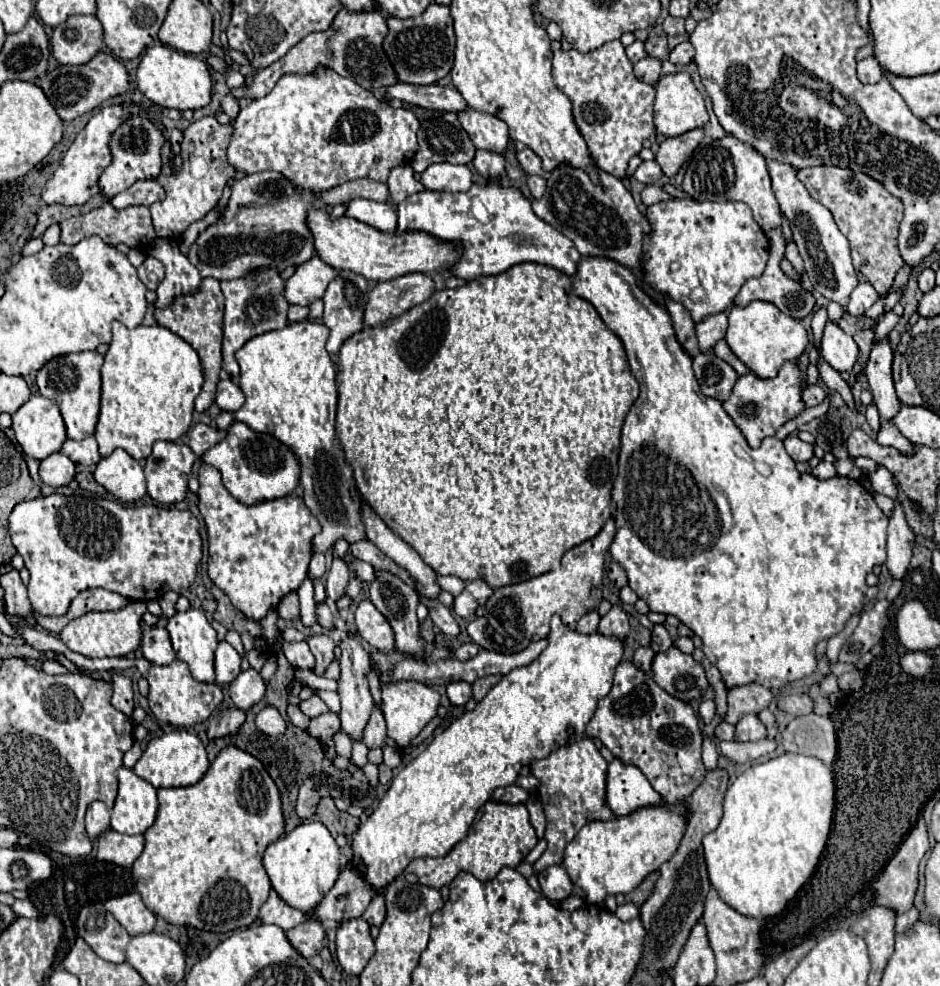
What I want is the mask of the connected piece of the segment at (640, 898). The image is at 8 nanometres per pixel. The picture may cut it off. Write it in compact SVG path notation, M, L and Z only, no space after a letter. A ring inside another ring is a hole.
M653 871L653 873L647 875L647 877L643 879L643 883L641 883L639 887L635 887L629 895L619 895L619 897L617 897L619 905L623 905L623 903L633 903L633 905L641 907L641 905L649 899L649 895L653 893L653 887L655 887L657 877L659 877L659 871Z

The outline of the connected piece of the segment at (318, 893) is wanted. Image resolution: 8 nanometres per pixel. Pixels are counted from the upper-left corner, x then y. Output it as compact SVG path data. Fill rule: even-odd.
M305 821L289 835L277 839L265 849L263 865L279 897L299 911L309 911L335 885L339 877L339 847L323 823Z

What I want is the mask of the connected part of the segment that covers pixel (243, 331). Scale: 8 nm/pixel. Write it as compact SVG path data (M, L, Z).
M275 269L251 273L249 277L221 283L221 291L225 295L223 369L231 377L239 377L239 365L235 361L237 349L241 349L255 335L261 335L261 333L273 331L273 329L283 329L287 325L289 303L283 297L283 285L285 285L285 281L279 277L279 273Z

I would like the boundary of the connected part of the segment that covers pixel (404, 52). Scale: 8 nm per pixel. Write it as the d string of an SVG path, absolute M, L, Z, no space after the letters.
M431 3L423 15L409 19L389 17L389 33L383 41L383 47L401 83L411 83L411 85L437 83L453 67L455 33L453 33L453 19L449 13L449 5Z

